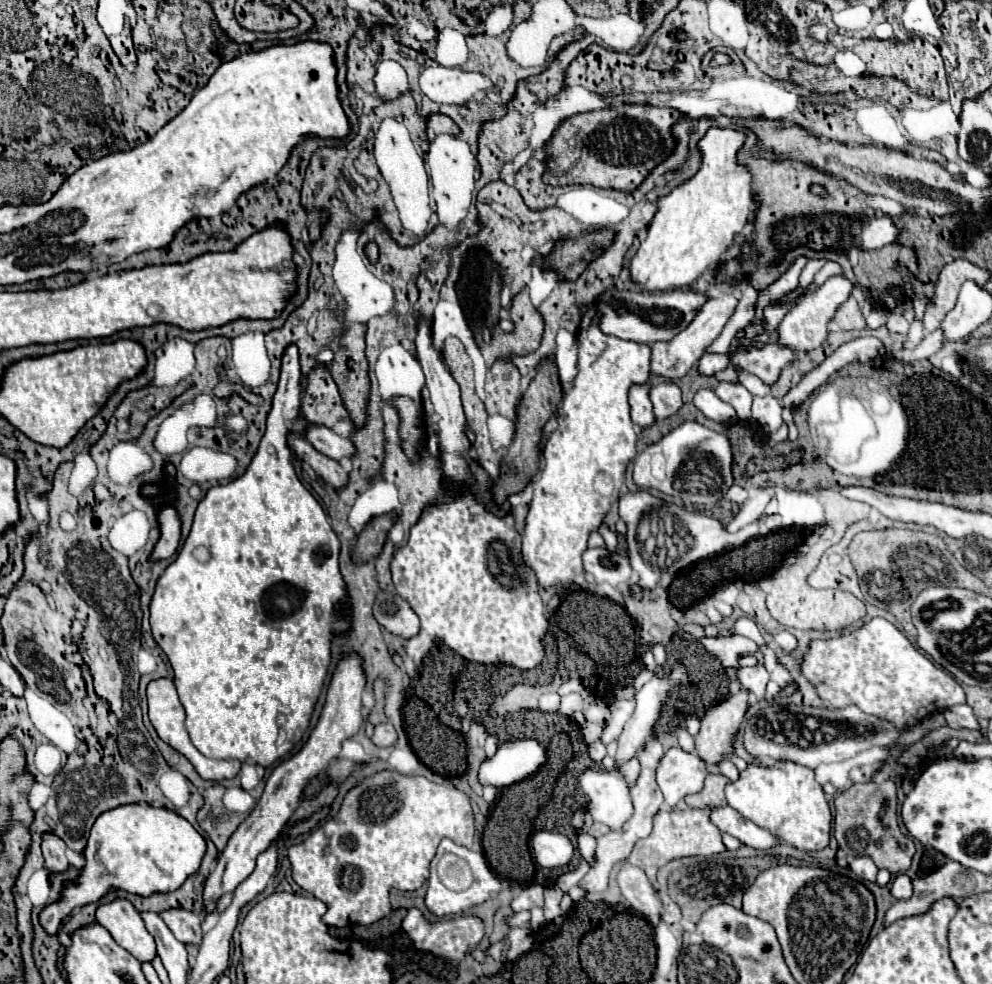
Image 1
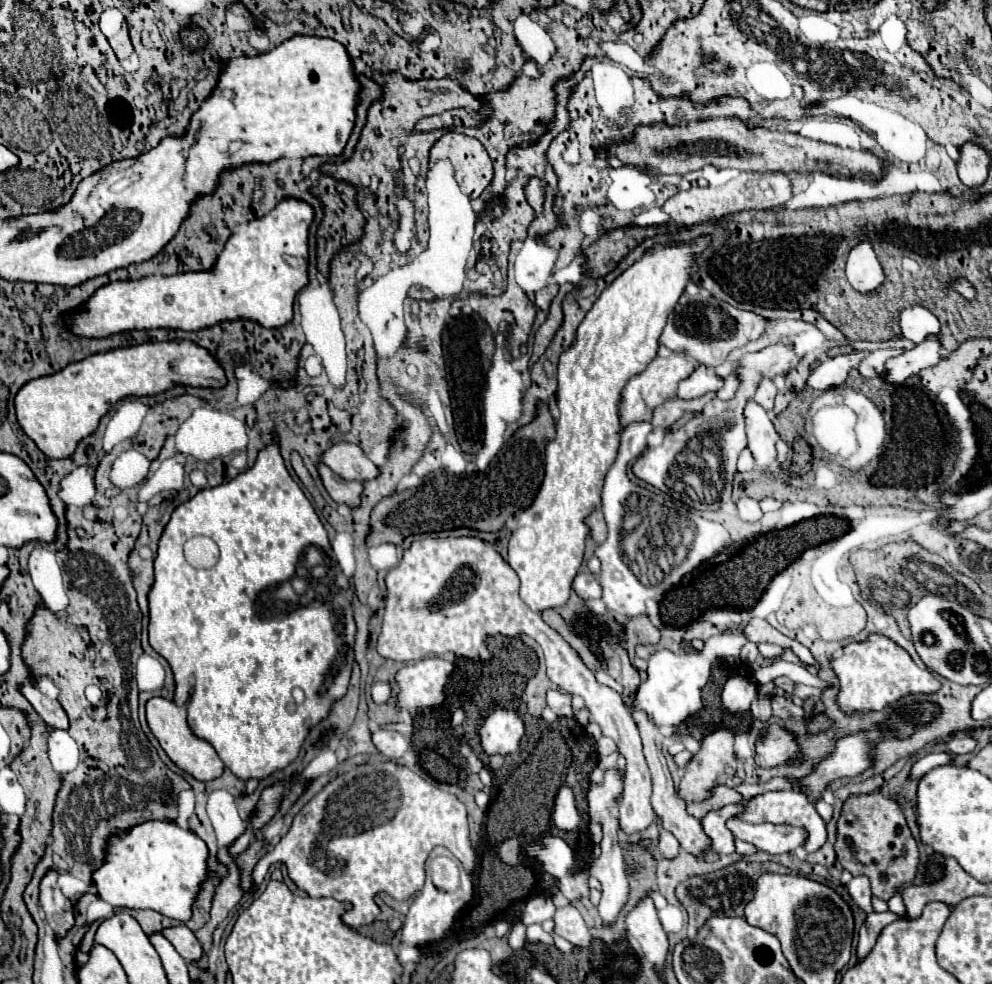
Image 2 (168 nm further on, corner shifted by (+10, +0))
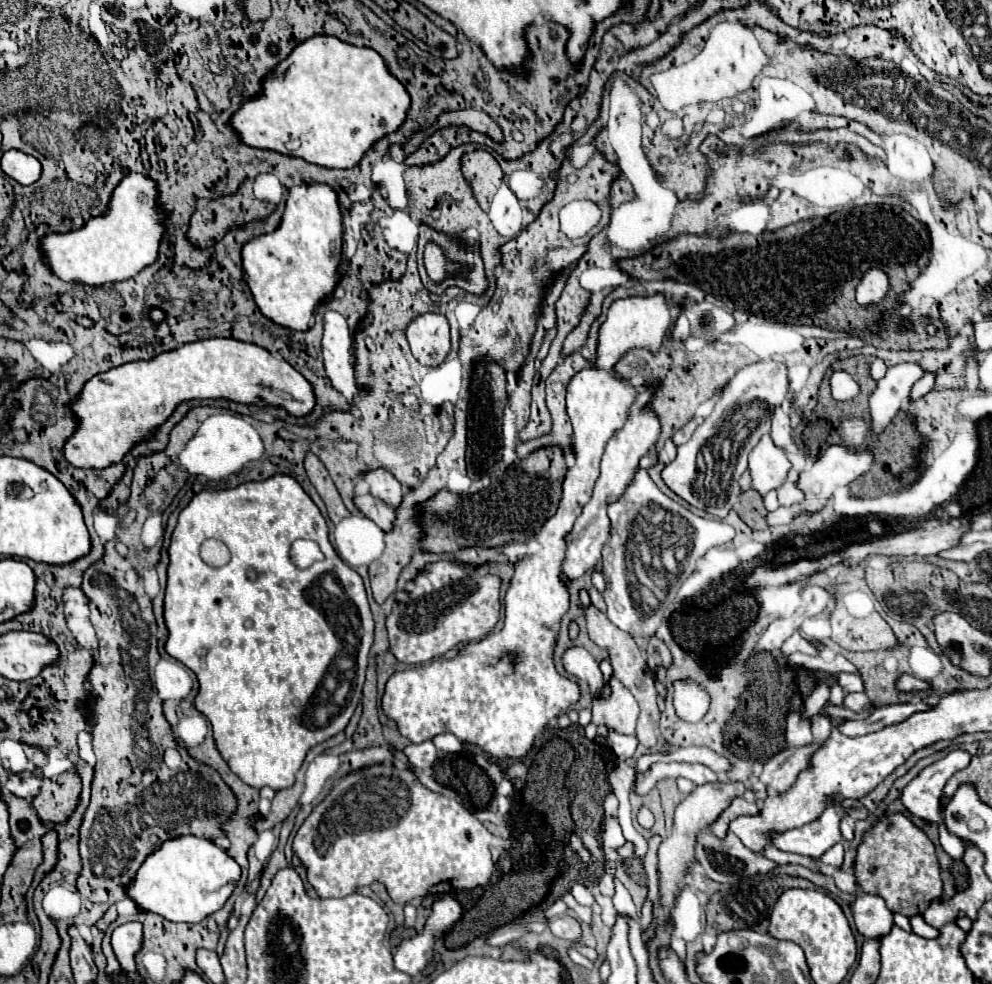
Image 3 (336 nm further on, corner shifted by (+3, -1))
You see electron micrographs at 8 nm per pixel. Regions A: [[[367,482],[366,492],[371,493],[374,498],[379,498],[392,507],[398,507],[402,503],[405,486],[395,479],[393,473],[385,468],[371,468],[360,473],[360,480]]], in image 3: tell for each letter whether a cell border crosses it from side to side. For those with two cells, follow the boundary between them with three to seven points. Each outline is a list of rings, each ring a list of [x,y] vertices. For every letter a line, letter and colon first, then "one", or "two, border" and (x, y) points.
A: one

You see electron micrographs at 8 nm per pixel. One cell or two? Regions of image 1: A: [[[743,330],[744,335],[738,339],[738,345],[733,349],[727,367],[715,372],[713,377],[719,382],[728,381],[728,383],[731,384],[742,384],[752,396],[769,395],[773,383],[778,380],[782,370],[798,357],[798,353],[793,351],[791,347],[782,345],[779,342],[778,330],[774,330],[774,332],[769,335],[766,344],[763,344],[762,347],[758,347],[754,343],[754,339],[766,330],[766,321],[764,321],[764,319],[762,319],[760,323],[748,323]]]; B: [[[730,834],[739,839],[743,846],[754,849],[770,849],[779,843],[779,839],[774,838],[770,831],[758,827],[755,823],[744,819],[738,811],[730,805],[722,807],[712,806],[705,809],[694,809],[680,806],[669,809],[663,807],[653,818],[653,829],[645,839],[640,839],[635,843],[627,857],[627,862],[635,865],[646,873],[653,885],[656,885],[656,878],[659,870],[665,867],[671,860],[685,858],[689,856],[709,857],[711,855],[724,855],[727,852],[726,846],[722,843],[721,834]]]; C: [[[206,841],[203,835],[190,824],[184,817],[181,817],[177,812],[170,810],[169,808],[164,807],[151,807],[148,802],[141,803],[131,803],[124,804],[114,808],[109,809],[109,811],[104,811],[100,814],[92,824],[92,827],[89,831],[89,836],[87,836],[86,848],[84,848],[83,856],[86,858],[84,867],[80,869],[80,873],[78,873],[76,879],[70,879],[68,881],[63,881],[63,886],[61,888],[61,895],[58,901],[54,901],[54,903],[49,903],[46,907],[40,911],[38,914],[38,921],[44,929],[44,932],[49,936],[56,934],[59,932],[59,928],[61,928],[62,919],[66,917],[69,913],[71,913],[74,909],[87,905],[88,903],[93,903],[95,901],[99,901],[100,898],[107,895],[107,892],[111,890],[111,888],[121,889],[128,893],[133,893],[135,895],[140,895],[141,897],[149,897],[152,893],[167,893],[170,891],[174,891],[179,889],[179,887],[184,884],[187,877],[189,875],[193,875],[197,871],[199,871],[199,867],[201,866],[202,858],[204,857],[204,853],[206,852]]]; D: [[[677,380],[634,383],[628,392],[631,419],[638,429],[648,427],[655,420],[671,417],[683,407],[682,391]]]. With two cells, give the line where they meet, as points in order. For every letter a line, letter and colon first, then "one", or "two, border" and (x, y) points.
A: two, border (739, 383), (738, 373), (743, 369), (755, 374), (770, 386)
B: two, border (709, 808), (709, 820), (721, 833)
C: one
D: two, border (653, 383), (650, 387), (650, 402), (655, 419)

